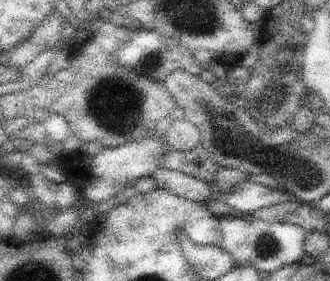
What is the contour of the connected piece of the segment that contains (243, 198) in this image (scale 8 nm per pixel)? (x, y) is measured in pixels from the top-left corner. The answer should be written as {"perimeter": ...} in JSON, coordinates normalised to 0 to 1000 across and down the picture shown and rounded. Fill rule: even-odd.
{"perimeter":[[[758,630],[712,655],[691,683],[661,669],[655,651],[633,662],[639,690],[703,744],[727,751],[736,769],[767,762],[779,747],[858,722],[888,701],[848,673],[830,673],[794,655],[779,655]]]}

